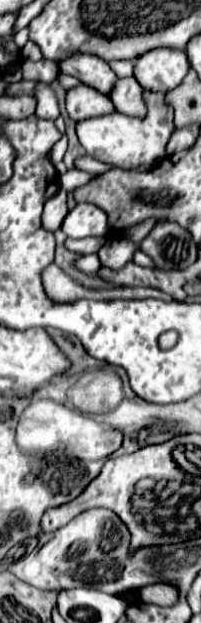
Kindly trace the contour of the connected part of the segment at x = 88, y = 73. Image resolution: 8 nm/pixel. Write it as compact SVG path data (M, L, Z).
M70 56L68 62L60 64L60 68L62 74L70 74L106 96L114 90L114 84L118 82L118 76L108 66L108 62L96 56Z

